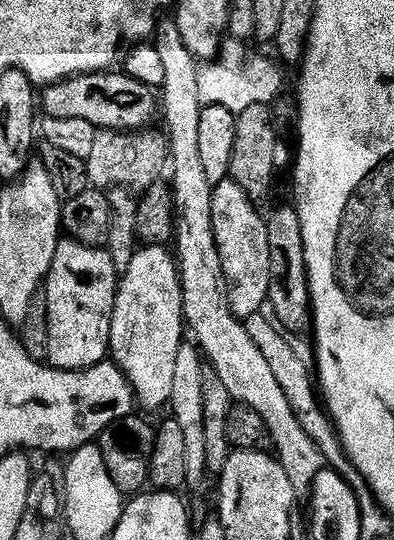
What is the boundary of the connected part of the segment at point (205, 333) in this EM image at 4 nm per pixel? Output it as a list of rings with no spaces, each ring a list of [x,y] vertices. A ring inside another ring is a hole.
[[[172,18],[163,19],[159,23],[154,30],[152,43],[156,54],[160,54],[160,63],[164,66],[164,82],[160,89],[160,112],[163,117],[166,115],[164,135],[170,146],[168,168],[171,173],[174,171],[174,180],[172,179],[174,202],[180,213],[176,220],[176,245],[178,244],[176,263],[182,277],[182,314],[189,331],[190,328],[194,331],[193,339],[196,341],[205,363],[212,369],[213,375],[218,376],[220,382],[224,382],[224,387],[228,390],[230,397],[237,403],[256,410],[256,414],[260,414],[260,418],[264,418],[266,435],[269,443],[274,443],[273,451],[276,453],[276,458],[284,466],[284,474],[288,474],[288,482],[292,482],[295,497],[302,498],[309,493],[313,483],[316,482],[317,474],[324,467],[323,458],[313,440],[304,434],[304,429],[300,427],[288,404],[288,397],[276,382],[275,375],[272,374],[267,358],[264,358],[259,347],[248,336],[245,323],[232,314],[226,297],[226,279],[224,270],[220,266],[220,254],[212,230],[212,185],[208,182],[208,178],[204,178],[204,166],[200,163],[198,140],[200,114],[204,107],[200,102],[198,78],[200,64],[194,59],[188,46],[184,46],[184,38],[180,38],[180,30]]]

